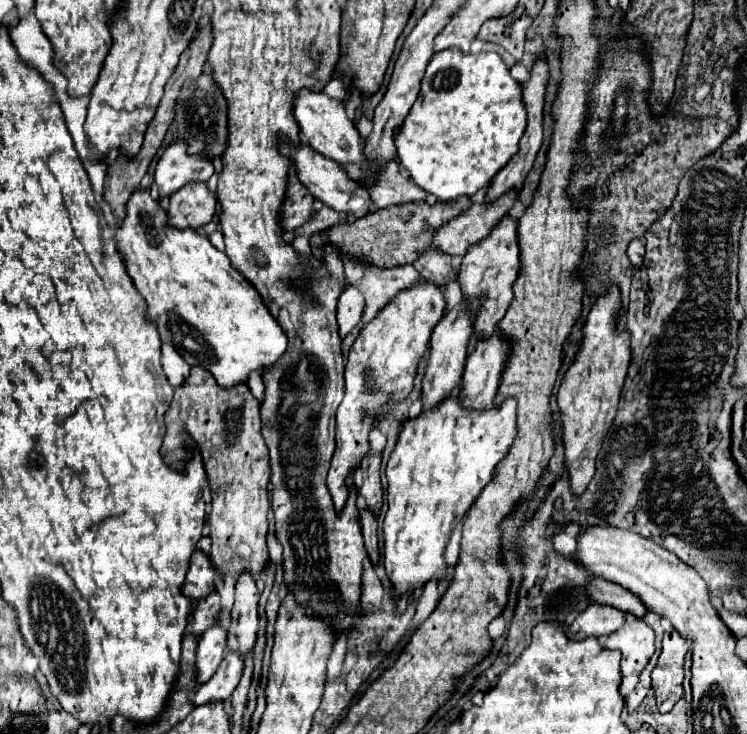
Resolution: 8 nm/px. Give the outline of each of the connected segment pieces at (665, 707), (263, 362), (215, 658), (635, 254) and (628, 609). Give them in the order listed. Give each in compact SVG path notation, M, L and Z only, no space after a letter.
M675 629L665 632L657 667L651 673L653 691L657 697L657 709L661 713L671 711L673 705L683 695L683 677L685 677L683 665L687 651L689 651L689 643Z
M149 189L135 191L131 195L127 203L127 217L115 231L115 239L125 253L127 273L147 301L149 317L157 323L161 341L173 345L191 367L203 367L209 371L217 385L229 389L239 383L247 383L253 371L267 369L285 353L287 335L265 307L257 289L231 267L229 257L217 251L205 235L199 235L195 229L177 231L167 227L167 213L151 197Z
M211 625L199 639L197 655L195 655L195 675L197 683L203 685L217 671L219 663L225 655L225 629L219 625Z
M633 239L629 243L629 249L627 249L627 255L629 255L629 261L639 267L643 263L643 255L645 255L645 245L641 243L641 239Z
M593 577L589 593L591 593L593 601L611 605L625 613L631 613L633 617L645 619L645 615L649 613L649 609L645 609L645 603L641 599L637 599L637 595L633 595L633 593L629 593L629 589L623 589L621 585L615 585L601 577Z

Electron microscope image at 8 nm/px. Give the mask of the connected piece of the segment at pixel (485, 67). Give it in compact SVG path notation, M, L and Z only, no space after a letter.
M457 47L435 53L425 69L421 81L419 101L413 103L409 117L397 131L397 155L401 165L411 173L411 179L435 195L439 201L455 201L457 197L471 197L487 187L497 171L517 153L519 139L527 125L527 113L521 97L521 85L509 75L507 65L497 53L463 53Z

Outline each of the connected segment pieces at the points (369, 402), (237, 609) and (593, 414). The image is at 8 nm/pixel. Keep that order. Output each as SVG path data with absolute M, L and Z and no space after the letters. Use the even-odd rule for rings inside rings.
M421 279L413 289L401 293L401 297L397 297L389 309L383 309L375 321L371 321L361 331L355 345L351 347L345 365L345 399L337 409L337 449L327 475L327 487L337 513L341 513L349 497L349 473L361 465L361 459L369 451L369 433L377 427L377 421L383 415L383 405L387 401L403 401L411 393L417 363L425 355L431 331L443 317L443 311L443 293L437 289L437 285ZM369 391L379 393L379 397L367 399Z
M241 577L235 587L235 605L231 609L231 625L227 629L227 649L243 657L253 651L257 633L259 591L251 577Z
M609 289L605 297L597 299L583 327L585 337L581 351L577 353L575 363L565 373L565 379L557 391L565 467L573 495L583 495L595 475L595 457L615 419L619 393L627 377L627 367L631 363L629 333L625 329L613 329L613 313L617 313L617 305L619 289Z

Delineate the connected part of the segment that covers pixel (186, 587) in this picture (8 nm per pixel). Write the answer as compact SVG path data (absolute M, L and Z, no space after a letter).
M195 551L191 557L189 573L185 577L185 583L181 585L181 593L187 599L203 599L209 593L215 591L215 575L213 565L209 565L209 557L203 551Z

